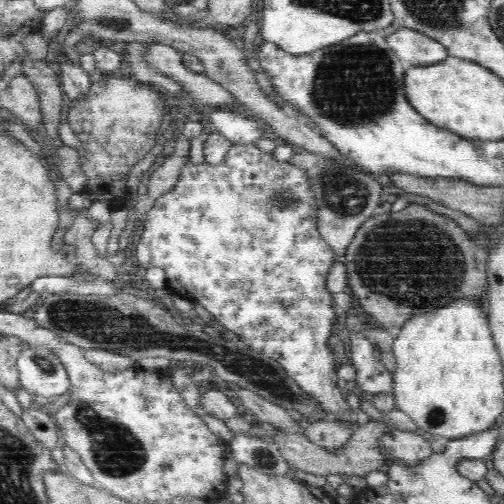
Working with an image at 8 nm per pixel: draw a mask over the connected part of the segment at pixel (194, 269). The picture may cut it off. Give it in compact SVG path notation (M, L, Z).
M254 143L248 145L234 144L228 150L228 154L224 156L224 160L218 164L210 164L206 161L195 164L188 160L180 168L180 178L172 187L169 192L157 198L155 206L141 218L143 232L138 244L133 248L133 253L137 258L136 262L138 261L146 269L152 266L163 268L169 292L173 295L182 296L182 298L188 298L192 303L199 302L202 304L214 318L215 327L224 326L230 334L236 336L237 342L242 346L250 347L256 352L274 358L276 362L280 363L280 366L284 367L286 373L296 381L296 385L300 387L306 397L320 405L320 409L325 414L336 418L336 421L354 426L354 430L358 429L358 424L353 423L353 409L345 400L347 391L341 391L336 384L336 370L339 362L336 360L332 348L328 346L328 339L336 331L333 325L337 322L337 316L332 309L332 293L326 288L325 278L332 263L335 262L335 254L317 229L316 197L313 197L312 190L309 189L309 181L306 180L305 173L288 161L282 162L274 159L272 152L260 151Z

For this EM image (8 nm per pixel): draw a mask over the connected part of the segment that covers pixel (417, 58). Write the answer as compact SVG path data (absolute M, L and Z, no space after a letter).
M398 28L386 38L387 44L406 66L435 65L448 58L446 47L417 30Z

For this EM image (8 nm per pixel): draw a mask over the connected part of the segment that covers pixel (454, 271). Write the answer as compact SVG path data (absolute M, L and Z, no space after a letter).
M410 204L402 212L378 211L378 214L365 219L349 244L345 254L345 268L351 295L358 300L361 309L371 314L383 329L396 331L412 317L450 305L460 298L468 298L473 304L480 306L484 290L490 292L490 287L486 286L490 252L488 236L478 232L474 238L468 238L466 230L462 230L454 220L450 220L448 216L440 216L442 214L436 214L420 204Z

